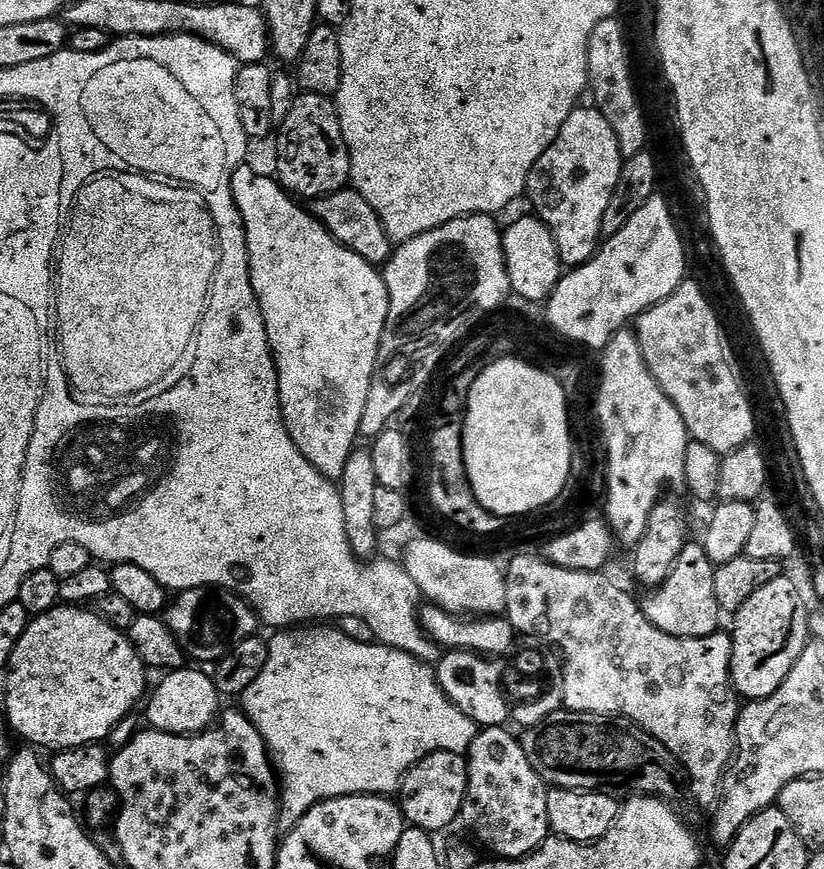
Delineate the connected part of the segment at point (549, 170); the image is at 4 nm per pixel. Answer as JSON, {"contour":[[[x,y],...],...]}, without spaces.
{"contour":[[[577,106],[570,118],[566,118],[562,130],[558,130],[558,138],[554,138],[546,154],[538,158],[526,189],[527,199],[532,199],[531,211],[552,231],[561,265],[569,269],[588,263],[596,255],[601,239],[602,218],[606,218],[606,206],[610,206],[610,198],[618,186],[626,159],[624,151],[618,146],[618,134],[614,134],[614,126],[610,126],[610,122],[606,122],[606,118],[594,106],[584,107]]]}

